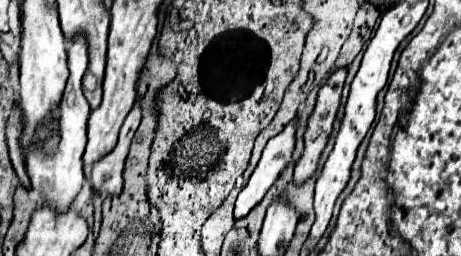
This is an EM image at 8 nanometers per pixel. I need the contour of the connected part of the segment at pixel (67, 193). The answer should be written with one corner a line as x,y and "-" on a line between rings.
77,37
71,47
69,47
69,81
65,87
65,97
61,99
61,109
59,111
59,131
61,131
61,145
53,157
45,157
41,151
31,151
25,159
27,163
27,173
31,179
31,189
39,193
39,199
43,205
49,205
49,209
55,215
61,215
69,209
77,193
81,191
83,185
83,149
87,143
87,119
89,119
89,103
83,95
81,89
81,79
87,69
87,47
81,37

